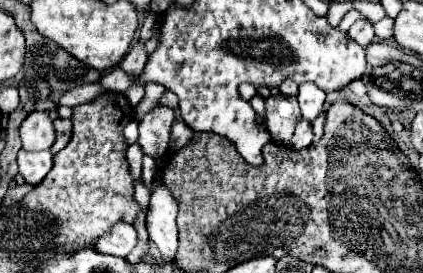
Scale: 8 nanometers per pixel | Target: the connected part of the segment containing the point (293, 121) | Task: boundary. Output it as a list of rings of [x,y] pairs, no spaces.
[[[277,94],[277,96],[267,98],[265,122],[267,122],[267,130],[271,132],[271,136],[277,144],[283,144],[283,146],[289,144],[299,120],[301,120],[299,102],[295,96]]]

